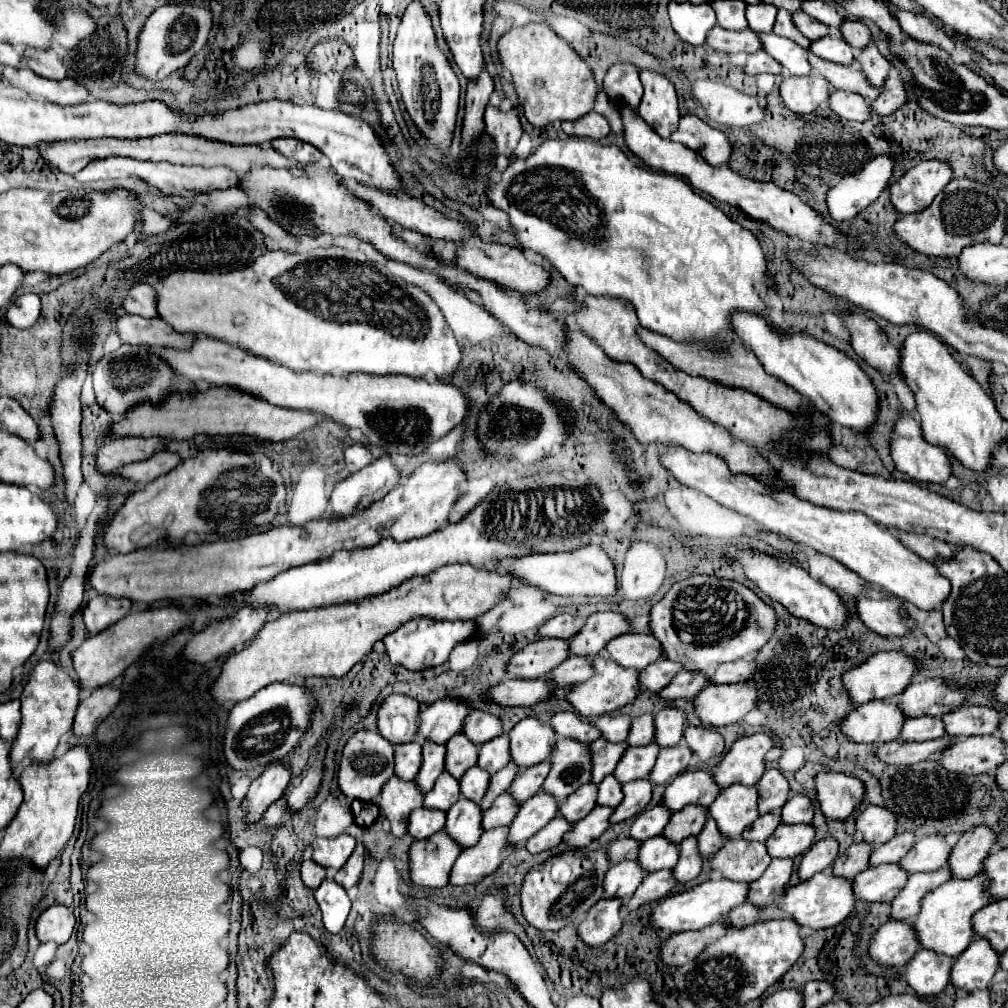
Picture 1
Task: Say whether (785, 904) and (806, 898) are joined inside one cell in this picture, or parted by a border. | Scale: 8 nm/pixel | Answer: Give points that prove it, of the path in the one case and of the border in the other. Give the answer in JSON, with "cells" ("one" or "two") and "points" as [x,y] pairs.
{"cells":"one","points":[[796,906]]}

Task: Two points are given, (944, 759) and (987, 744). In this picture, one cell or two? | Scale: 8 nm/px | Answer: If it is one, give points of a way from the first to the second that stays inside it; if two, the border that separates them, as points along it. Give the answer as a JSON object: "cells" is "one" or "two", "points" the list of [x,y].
{"cells":"one","points":[[966,750]]}

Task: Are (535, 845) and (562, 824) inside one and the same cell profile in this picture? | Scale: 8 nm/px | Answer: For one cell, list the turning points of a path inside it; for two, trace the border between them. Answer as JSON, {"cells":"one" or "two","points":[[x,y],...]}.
{"cells":"one","points":[[548,833]]}

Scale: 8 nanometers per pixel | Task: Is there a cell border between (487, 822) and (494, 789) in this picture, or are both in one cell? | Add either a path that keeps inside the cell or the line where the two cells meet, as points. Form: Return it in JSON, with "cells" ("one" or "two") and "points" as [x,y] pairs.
{"cells":"two","points":[[483,812],[487,811],[492,806],[492,803],[494,803],[494,801],[502,793],[507,792]]}

